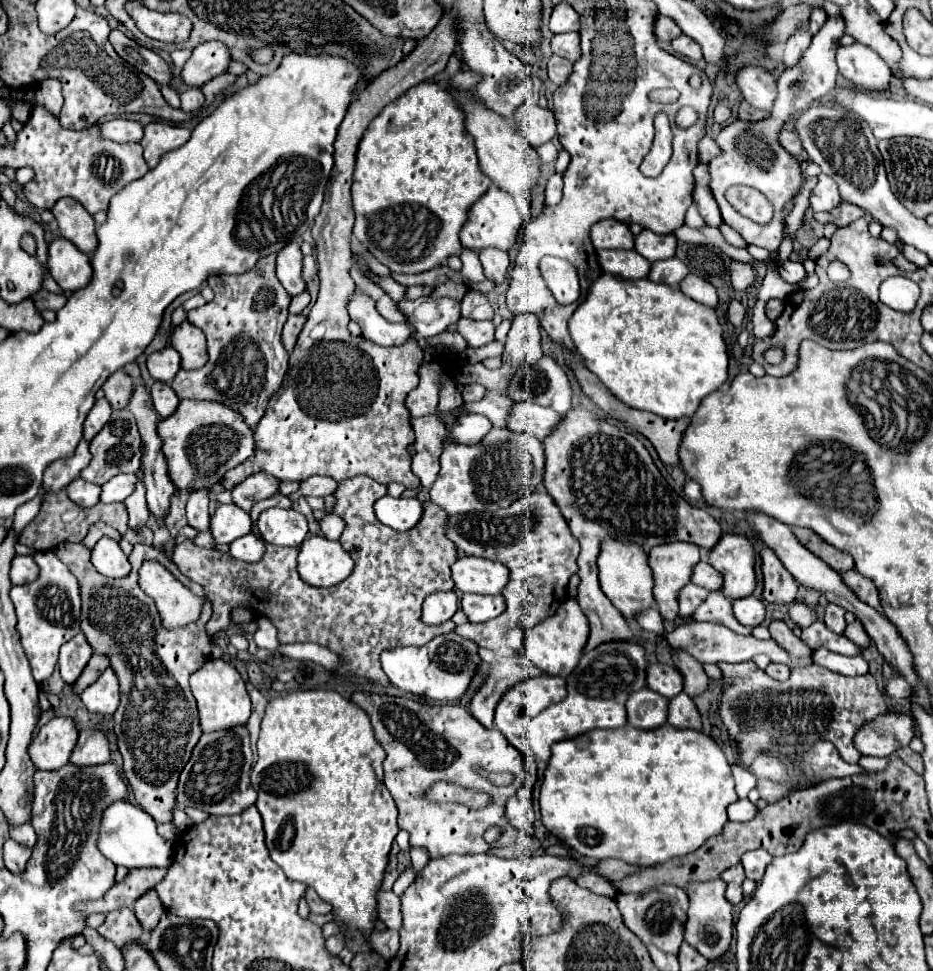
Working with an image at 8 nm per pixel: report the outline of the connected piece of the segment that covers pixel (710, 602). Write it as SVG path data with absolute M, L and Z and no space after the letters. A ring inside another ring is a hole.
M720 591L710 593L690 619L692 621L720 621L740 635L752 635L752 627L746 627L736 621L736 617L732 613L732 601L728 597L724 597Z

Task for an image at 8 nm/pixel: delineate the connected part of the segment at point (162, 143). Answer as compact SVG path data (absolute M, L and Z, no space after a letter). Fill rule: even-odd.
M162 121L144 125L144 137L142 137L140 145L144 147L144 159L146 159L148 167L150 169L156 167L164 153L182 147L188 139L190 139L188 127L168 125Z

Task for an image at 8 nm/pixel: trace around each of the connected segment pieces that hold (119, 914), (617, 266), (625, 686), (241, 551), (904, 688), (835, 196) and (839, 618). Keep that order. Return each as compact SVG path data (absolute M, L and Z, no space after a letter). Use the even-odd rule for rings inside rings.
M124 907L124 909L108 913L104 923L98 927L98 933L104 939L116 943L116 947L122 947L128 941L140 941L142 927L140 927L134 911Z
M604 249L598 251L598 263L602 271L612 273L622 279L644 279L650 271L650 261L646 261L638 251L630 249Z
M604 643L582 655L578 667L570 673L568 695L564 701L546 707L540 715L530 719L526 727L526 739L538 761L550 759L552 743L572 739L584 731L596 727L624 727L626 709L624 703L632 691L646 687L646 659L644 649L636 643Z
M254 533L242 535L238 541L230 543L228 547L230 547L230 553L232 553L234 559L248 561L248 563L260 561L262 555L264 555L264 543L262 543L262 539L258 539Z
M894 673L892 679L886 685L886 693L890 697L896 697L896 699L908 699L910 697L910 685L906 683L904 677L900 677L900 675Z
M820 175L818 177L818 185L814 187L812 195L810 195L810 205L814 211L830 211L840 203L840 193L838 187L834 183L834 179L830 179L828 175Z
M828 603L826 607L826 615L824 615L824 623L830 631L842 635L844 633L844 609L842 607L836 607L834 603Z

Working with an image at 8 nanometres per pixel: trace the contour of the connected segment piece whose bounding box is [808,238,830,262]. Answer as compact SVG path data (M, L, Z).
M826 238L820 239L809 251L808 257L814 262L822 256L829 248L830 240Z

